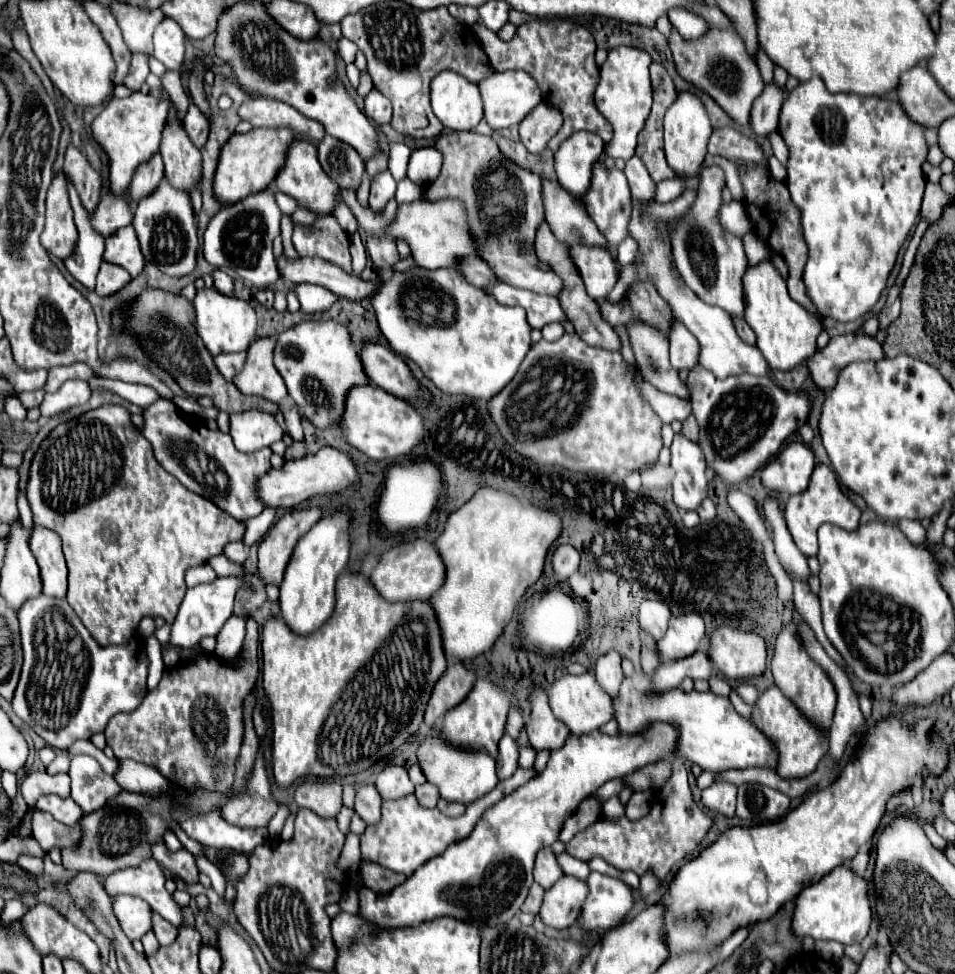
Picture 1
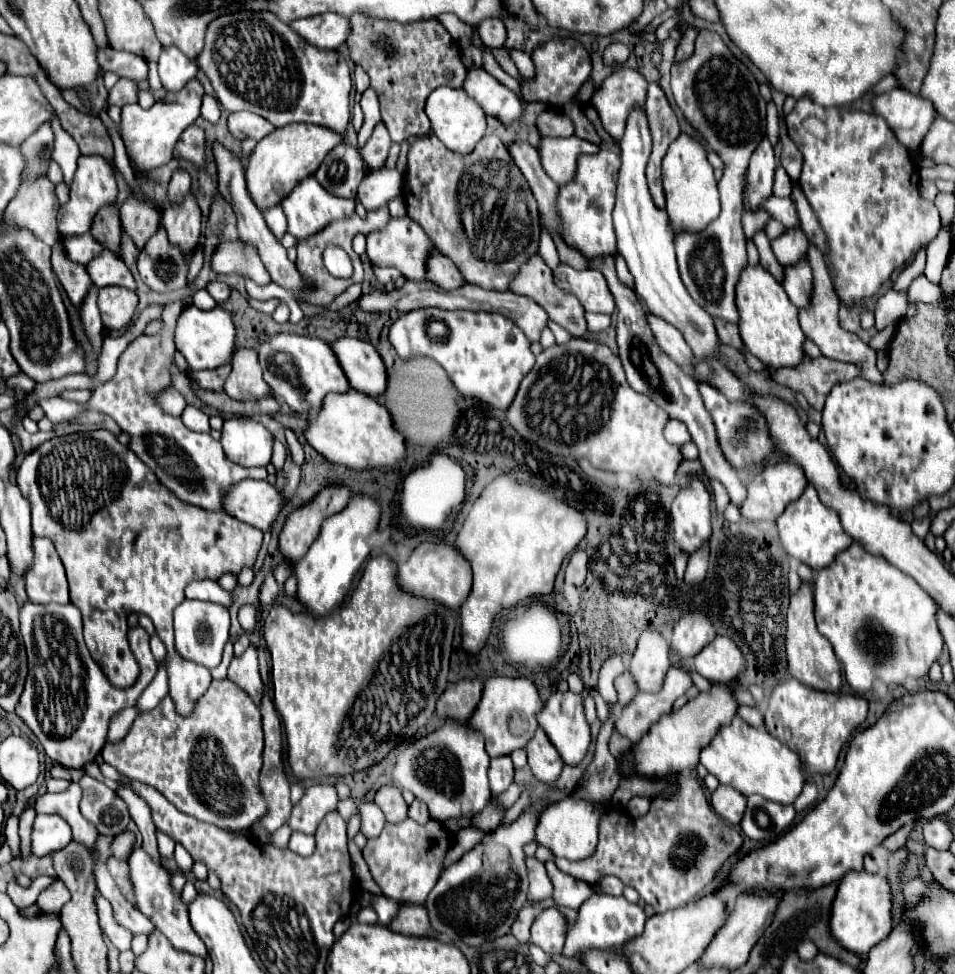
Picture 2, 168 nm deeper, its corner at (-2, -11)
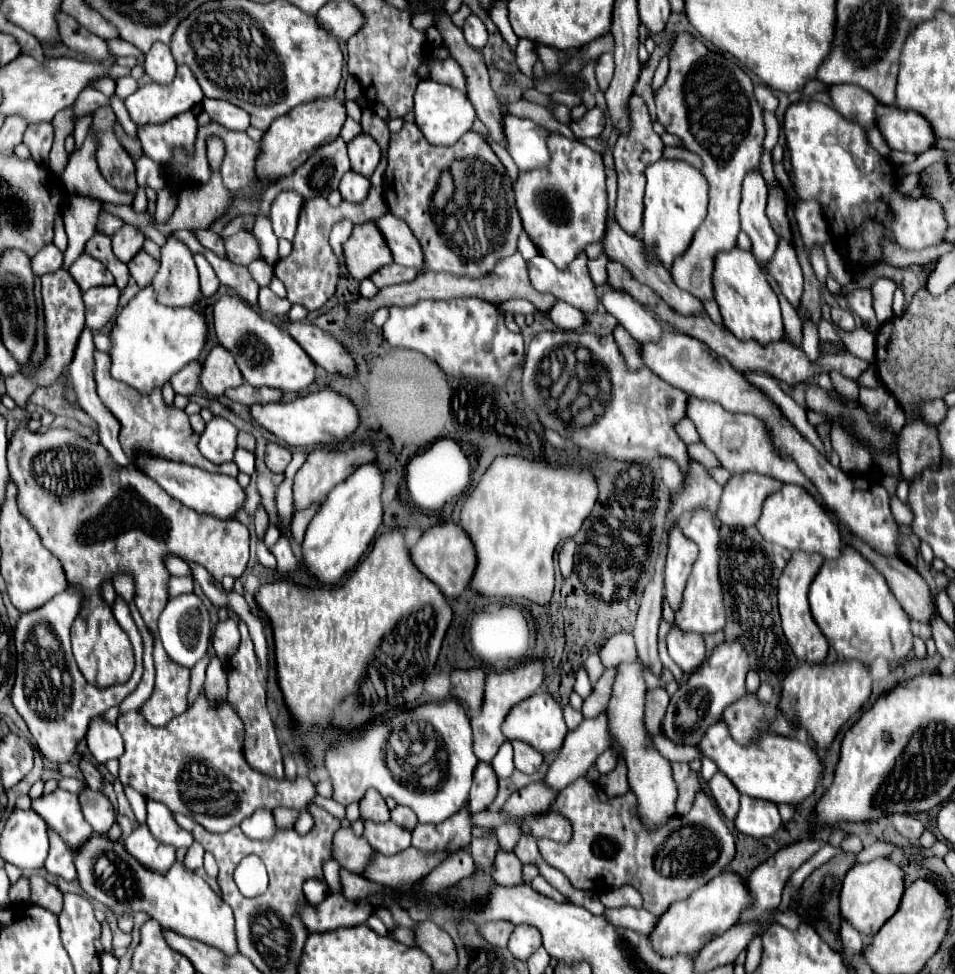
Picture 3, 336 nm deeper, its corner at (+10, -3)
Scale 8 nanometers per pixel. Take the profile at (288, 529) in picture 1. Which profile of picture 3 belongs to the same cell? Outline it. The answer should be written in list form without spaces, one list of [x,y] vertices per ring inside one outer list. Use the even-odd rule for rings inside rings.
[[[360,445],[354,449],[340,449],[340,451],[328,451],[328,449],[316,449],[312,453],[308,453],[304,465],[298,469],[296,477],[294,477],[294,511],[304,511],[314,503],[322,503],[326,499],[326,495],[338,485],[342,483],[356,467],[370,463],[376,459],[376,453],[372,451],[370,445]]]

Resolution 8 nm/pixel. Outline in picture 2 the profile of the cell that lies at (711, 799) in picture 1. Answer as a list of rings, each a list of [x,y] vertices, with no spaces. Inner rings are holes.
[[[720,785],[712,793],[712,807],[722,819],[726,819],[732,825],[738,825],[746,811],[746,797],[740,791],[736,791],[734,787]]]

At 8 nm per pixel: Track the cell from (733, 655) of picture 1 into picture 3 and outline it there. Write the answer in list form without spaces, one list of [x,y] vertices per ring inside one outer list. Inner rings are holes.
[[[672,629],[666,639],[670,657],[682,667],[684,673],[698,669],[706,661],[706,643],[698,633],[684,633],[680,629]]]

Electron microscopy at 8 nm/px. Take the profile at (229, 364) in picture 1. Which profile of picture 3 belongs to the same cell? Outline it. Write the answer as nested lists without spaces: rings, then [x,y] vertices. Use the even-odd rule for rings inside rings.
[[[192,361],[184,369],[180,369],[170,379],[174,391],[180,393],[180,395],[192,395],[192,393],[196,393],[198,387],[200,387],[200,371],[202,371],[202,363],[198,363],[198,361],[196,363]]]

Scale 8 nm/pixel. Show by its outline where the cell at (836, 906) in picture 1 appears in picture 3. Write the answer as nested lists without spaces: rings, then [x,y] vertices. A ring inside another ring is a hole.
[[[878,857],[870,863],[860,863],[848,871],[844,877],[844,885],[840,889],[840,917],[862,935],[872,937],[878,933],[878,929],[894,915],[898,909],[898,903],[904,893],[904,875],[898,863]]]

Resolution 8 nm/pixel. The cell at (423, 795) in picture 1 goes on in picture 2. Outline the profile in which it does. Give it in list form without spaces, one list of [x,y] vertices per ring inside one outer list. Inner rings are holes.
[[[414,801],[414,803],[410,805],[410,809],[408,809],[408,817],[414,819],[416,823],[420,823],[420,825],[424,825],[424,823],[430,821],[430,819],[428,819],[428,809],[424,807],[424,803],[418,803],[418,801]]]

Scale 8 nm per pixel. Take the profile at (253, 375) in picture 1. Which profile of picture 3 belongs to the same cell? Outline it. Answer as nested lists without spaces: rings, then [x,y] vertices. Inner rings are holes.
[[[216,345],[204,361],[200,383],[210,397],[220,397],[226,389],[240,387],[244,383],[244,377],[240,375],[240,369],[236,367],[236,359],[232,359],[232,353]]]

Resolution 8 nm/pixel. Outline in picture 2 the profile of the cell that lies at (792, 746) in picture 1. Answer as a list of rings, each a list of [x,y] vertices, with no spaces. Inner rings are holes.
[[[788,679],[772,691],[764,719],[768,733],[782,743],[788,743],[788,747],[804,759],[804,767],[808,767],[808,775],[812,775],[830,773],[836,767],[844,743],[850,739],[852,731],[866,721],[866,715],[868,701],[860,695],[816,691],[796,679]]]

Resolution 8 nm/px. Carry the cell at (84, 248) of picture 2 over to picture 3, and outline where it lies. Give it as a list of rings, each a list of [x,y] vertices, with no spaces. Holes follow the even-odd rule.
[[[48,243],[48,247],[42,247],[32,257],[32,271],[34,275],[44,275],[48,271],[60,269],[62,263],[64,263],[64,253],[54,243]]]

